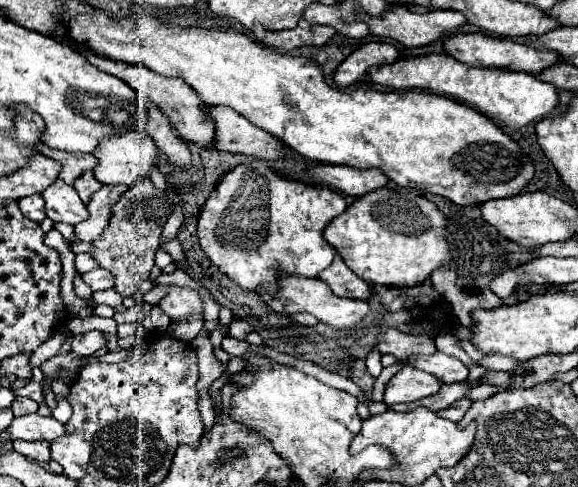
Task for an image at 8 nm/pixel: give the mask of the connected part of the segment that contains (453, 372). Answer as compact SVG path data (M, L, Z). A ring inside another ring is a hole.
M441 351L433 353L433 355L421 355L417 359L411 361L411 365L429 371L433 375L437 375L443 383L455 383L455 381L465 381L465 377L469 375L469 369L451 355L445 355Z

